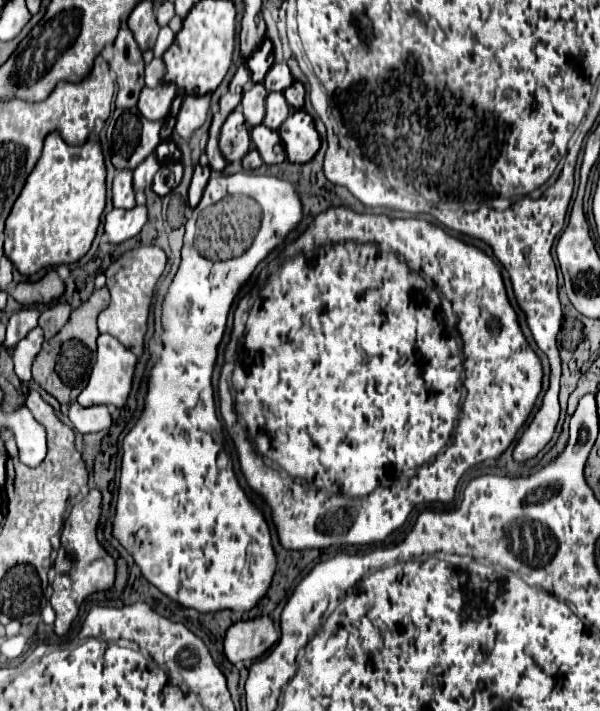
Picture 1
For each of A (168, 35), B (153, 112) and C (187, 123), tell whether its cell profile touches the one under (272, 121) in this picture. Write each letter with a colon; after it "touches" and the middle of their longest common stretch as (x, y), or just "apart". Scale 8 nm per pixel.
A: apart
B: apart
C: apart

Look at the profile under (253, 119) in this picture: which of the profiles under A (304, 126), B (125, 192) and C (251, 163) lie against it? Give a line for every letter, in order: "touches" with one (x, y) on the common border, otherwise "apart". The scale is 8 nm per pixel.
A: apart
B: apart
C: apart

